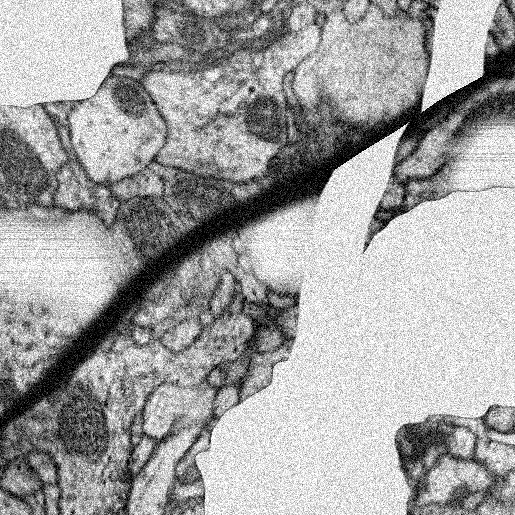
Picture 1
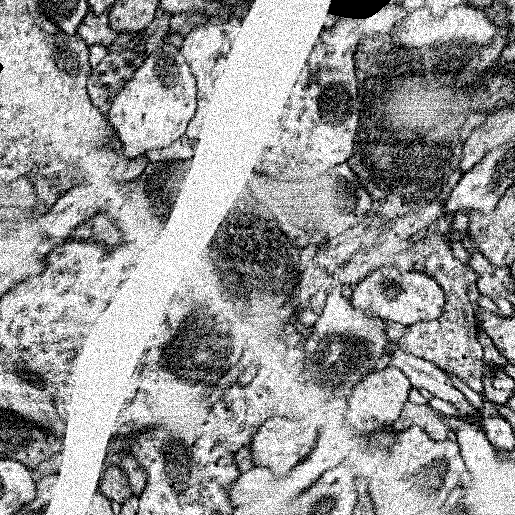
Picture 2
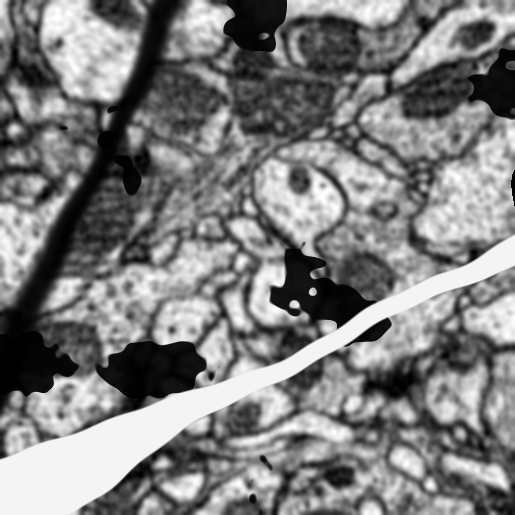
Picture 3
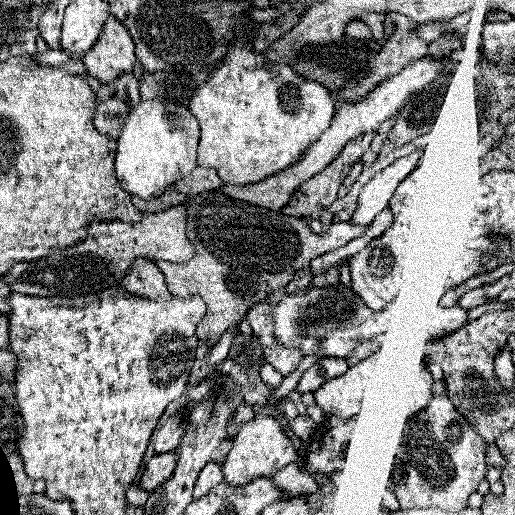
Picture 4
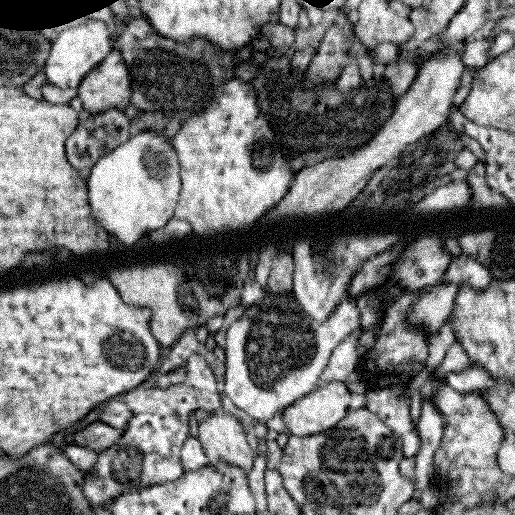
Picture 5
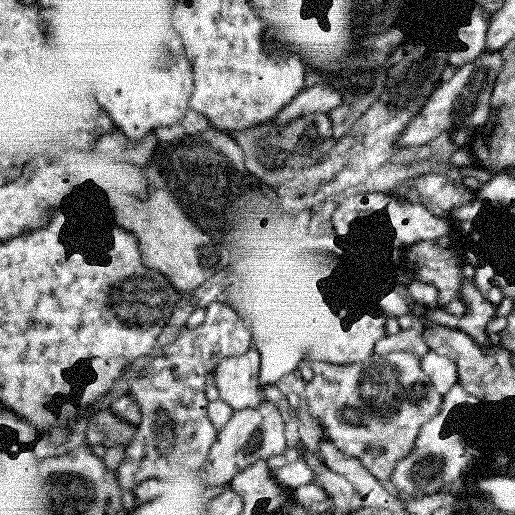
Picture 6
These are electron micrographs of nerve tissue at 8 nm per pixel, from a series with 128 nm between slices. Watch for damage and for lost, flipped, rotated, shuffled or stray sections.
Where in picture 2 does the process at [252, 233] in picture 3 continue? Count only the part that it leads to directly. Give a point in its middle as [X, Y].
[422, 374]

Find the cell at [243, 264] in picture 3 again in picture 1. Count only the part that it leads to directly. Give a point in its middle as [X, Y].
[266, 339]

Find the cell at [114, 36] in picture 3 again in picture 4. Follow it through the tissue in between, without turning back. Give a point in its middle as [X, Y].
[157, 148]

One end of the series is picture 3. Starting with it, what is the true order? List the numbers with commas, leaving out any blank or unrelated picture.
3, 1, 2, 6, 5, 4

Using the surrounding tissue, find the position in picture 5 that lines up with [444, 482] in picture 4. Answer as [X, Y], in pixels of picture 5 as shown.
[365, 501]

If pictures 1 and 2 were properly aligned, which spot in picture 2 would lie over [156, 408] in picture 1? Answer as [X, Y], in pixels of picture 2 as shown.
[268, 435]

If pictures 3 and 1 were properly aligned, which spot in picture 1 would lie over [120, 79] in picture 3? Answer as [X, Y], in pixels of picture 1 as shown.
[119, 153]

